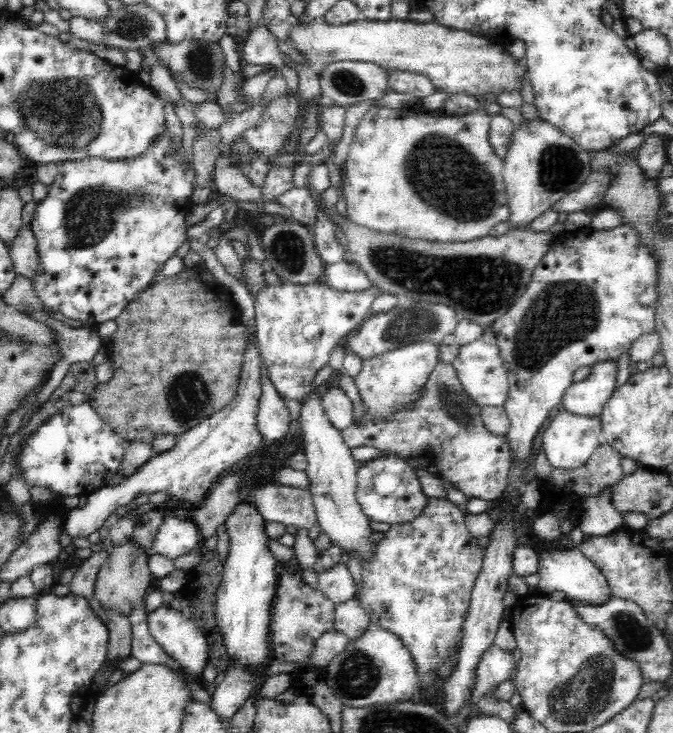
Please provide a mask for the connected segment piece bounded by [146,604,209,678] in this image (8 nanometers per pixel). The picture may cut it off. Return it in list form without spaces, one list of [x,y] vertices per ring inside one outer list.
[[[168,604],[156,608],[154,612],[148,612],[146,622],[150,634],[162,647],[162,650],[177,660],[185,673],[201,678],[205,664],[209,660],[207,657],[207,637],[202,629],[188,616],[184,616],[182,612],[173,609]]]

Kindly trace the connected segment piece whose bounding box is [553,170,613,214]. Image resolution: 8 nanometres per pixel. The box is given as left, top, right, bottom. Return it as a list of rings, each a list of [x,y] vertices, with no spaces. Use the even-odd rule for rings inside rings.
[[[608,170],[592,171],[588,178],[582,182],[582,186],[566,194],[562,200],[554,204],[553,209],[560,212],[583,212],[587,208],[596,211],[602,206],[602,200],[609,189],[613,179]]]

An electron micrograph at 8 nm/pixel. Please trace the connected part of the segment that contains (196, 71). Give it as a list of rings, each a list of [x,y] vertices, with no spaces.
[[[156,40],[148,47],[156,56],[158,65],[168,69],[176,84],[185,84],[188,87],[200,88],[207,94],[206,101],[218,103],[218,93],[224,82],[225,56],[219,42],[207,40],[181,40],[180,42],[168,42]]]

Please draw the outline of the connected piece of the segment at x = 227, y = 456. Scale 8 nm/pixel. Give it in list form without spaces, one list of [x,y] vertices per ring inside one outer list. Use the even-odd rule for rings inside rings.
[[[245,327],[245,340],[248,346],[243,357],[243,370],[239,376],[239,388],[235,398],[227,407],[206,418],[204,422],[177,436],[176,447],[173,450],[161,453],[151,458],[139,468],[131,477],[123,477],[115,487],[106,484],[87,495],[87,502],[83,507],[75,506],[68,511],[64,519],[64,530],[70,537],[70,542],[76,537],[88,538],[92,532],[102,528],[102,524],[116,508],[128,505],[142,492],[167,492],[173,500],[186,507],[196,507],[208,494],[212,484],[220,478],[220,474],[229,471],[231,466],[246,458],[251,452],[256,453],[262,448],[264,437],[257,429],[256,416],[259,412],[260,397],[262,394],[261,368],[262,360],[256,328],[248,333]]]

